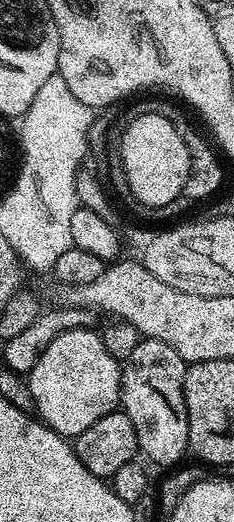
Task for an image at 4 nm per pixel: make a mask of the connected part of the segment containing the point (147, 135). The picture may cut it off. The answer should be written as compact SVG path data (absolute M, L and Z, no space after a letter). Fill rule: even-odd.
M160 114L137 116L123 131L119 146L125 176L133 196L144 208L167 206L180 200L189 175L189 148L172 119Z

